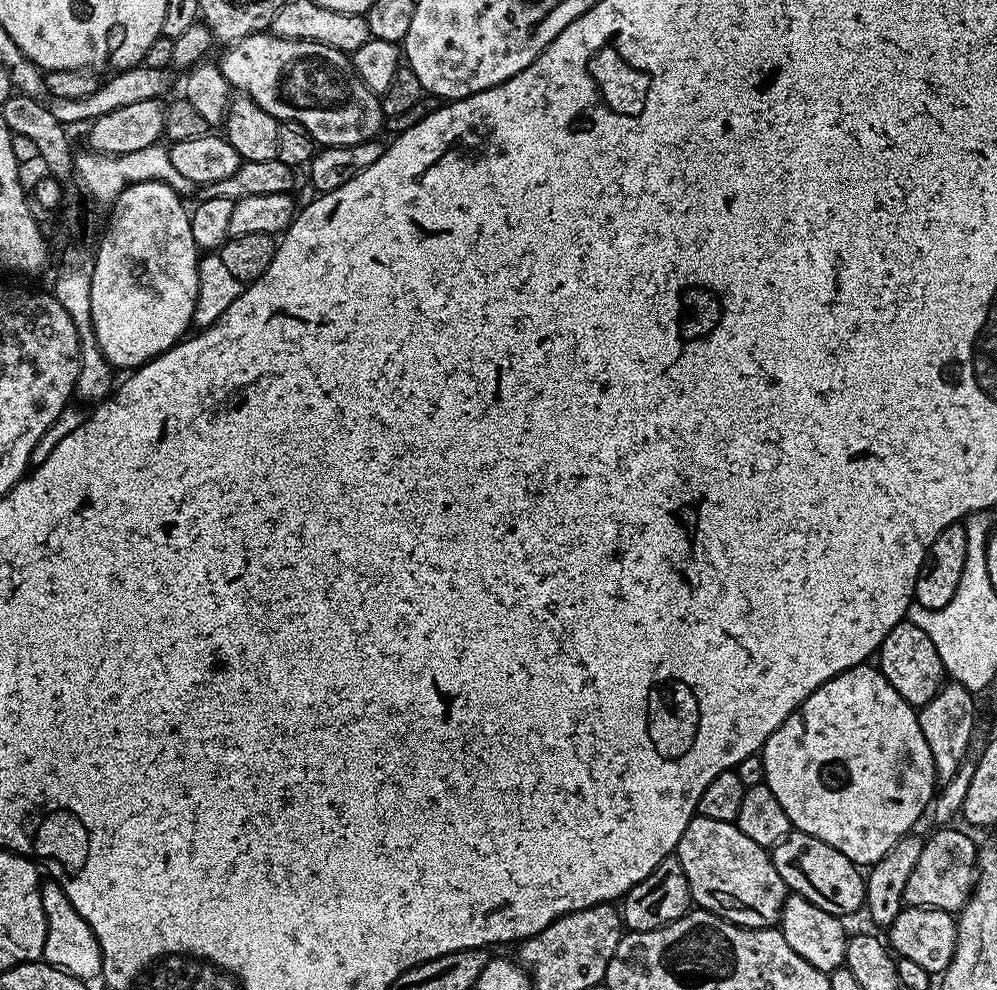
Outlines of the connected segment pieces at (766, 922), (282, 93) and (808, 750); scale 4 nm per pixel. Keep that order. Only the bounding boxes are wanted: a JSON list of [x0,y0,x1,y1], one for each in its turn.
[[675,815,790,928],[218,30,386,148],[762,664,938,866]]

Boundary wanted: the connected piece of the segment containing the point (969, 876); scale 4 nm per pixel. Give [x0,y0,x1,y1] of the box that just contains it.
[904,826,978,914]

